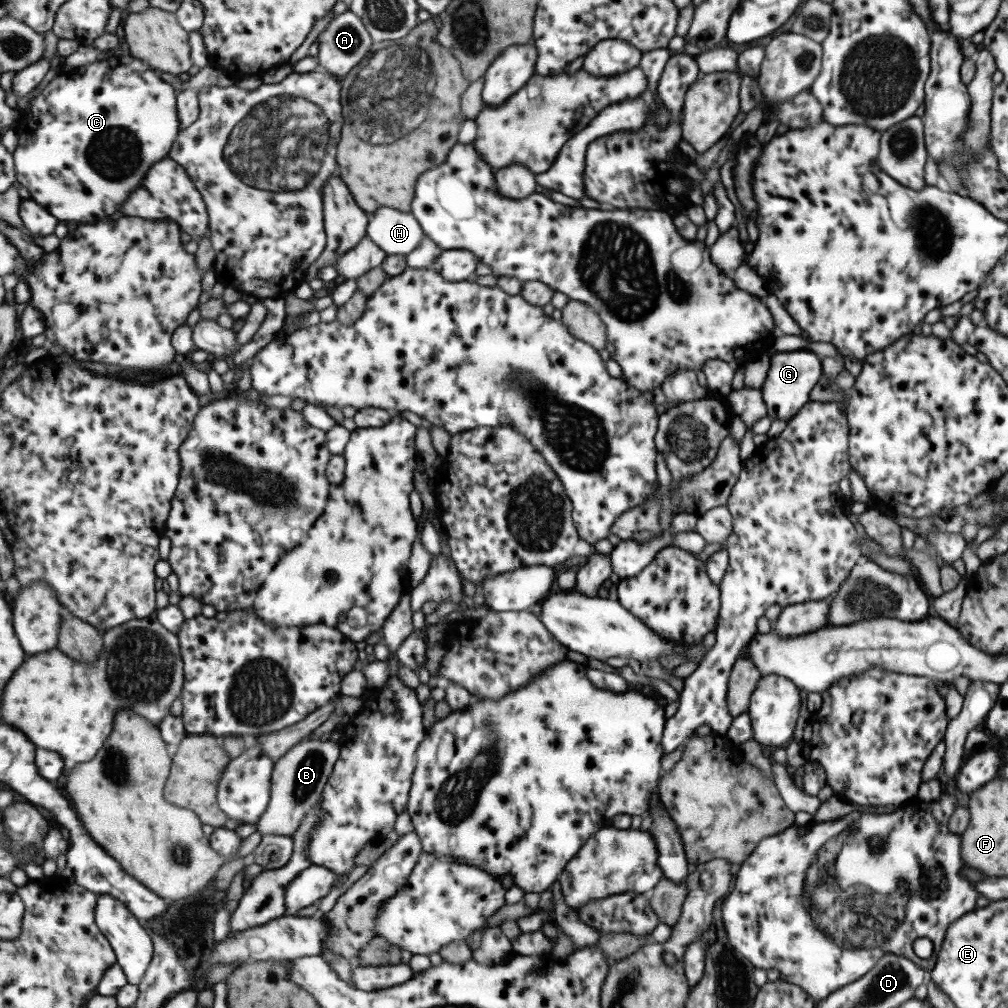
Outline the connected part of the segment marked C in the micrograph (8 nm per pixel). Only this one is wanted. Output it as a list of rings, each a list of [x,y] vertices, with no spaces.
[[[113,55],[107,59],[95,61],[80,67],[64,68],[43,89],[43,91],[31,102],[31,120],[25,124],[21,133],[21,143],[14,152],[14,161],[18,181],[29,190],[31,198],[35,199],[41,206],[51,211],[60,222],[67,224],[69,220],[82,224],[97,224],[99,221],[114,220],[122,214],[120,208],[145,178],[148,170],[156,162],[166,159],[171,153],[172,146],[177,137],[180,136],[180,114],[178,113],[177,90],[159,77],[158,70],[153,68],[147,61],[128,55]]]

